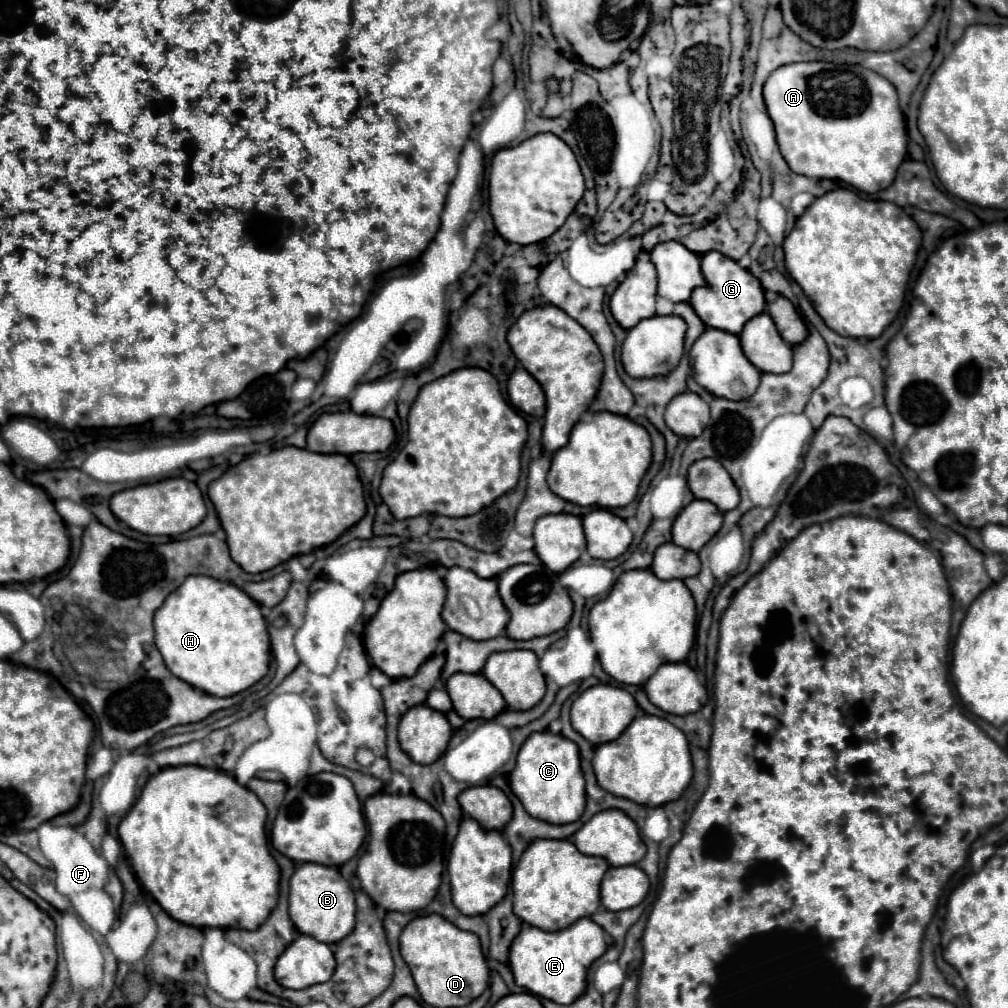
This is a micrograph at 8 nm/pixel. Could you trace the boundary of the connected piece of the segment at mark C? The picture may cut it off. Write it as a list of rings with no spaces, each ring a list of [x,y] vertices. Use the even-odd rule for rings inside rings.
[[[551,731],[531,733],[517,755],[515,769],[509,775],[511,791],[523,803],[525,811],[541,821],[563,825],[573,823],[585,809],[585,779],[579,767],[579,749],[563,735]]]

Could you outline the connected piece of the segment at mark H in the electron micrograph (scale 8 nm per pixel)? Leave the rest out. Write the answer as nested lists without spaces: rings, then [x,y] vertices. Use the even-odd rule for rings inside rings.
[[[189,575],[155,611],[155,645],[167,669],[215,697],[255,685],[269,671],[269,633],[259,605],[239,587],[207,575]]]

